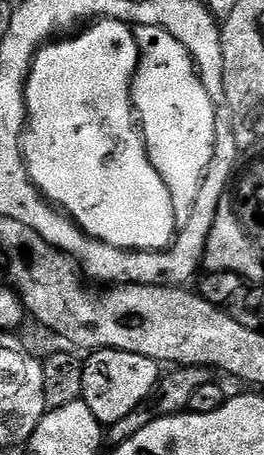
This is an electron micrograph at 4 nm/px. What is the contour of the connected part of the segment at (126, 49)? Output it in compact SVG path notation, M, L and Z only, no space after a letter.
M111 18L95 21L73 36L43 45L34 55L26 81L22 159L30 183L38 194L68 216L85 237L95 238L117 250L157 252L168 249L175 240L176 231L172 196L149 162L131 103L138 57L133 29L127 23Z

